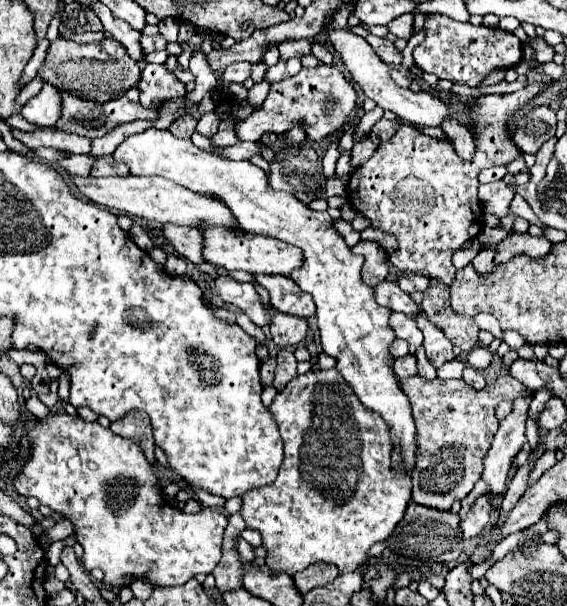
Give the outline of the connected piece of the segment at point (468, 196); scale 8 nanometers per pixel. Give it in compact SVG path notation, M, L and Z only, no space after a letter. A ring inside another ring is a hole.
M533 83L533 85L527 85L525 89L519 89L519 91L509 93L509 95L485 95L485 97L475 101L475 107L471 109L473 125L475 127L485 126L485 129L481 129L475 137L477 151L475 151L475 157L471 161L463 161L455 153L451 141L437 141L429 135L423 135L413 125L401 123L397 133L389 141L381 143L377 147L377 153L351 175L351 179L347 183L349 203L355 207L355 211L359 211L363 217L367 217L375 229L381 229L381 231L385 231L397 239L395 251L387 253L381 247L381 251L387 255L389 263L395 269L399 269L401 273L409 271L409 273L427 275L427 277L437 279L437 281L447 283L447 285L453 283L453 275L457 271L453 261L451 261L453 253L465 241L477 237L477 233L483 227L483 211L481 211L481 205L477 199L477 175L485 167L507 165L519 155L519 149L515 147L515 143L509 139L509 135L505 131L505 121L509 115L513 115L515 109L525 105L541 89L543 89L543 85Z

